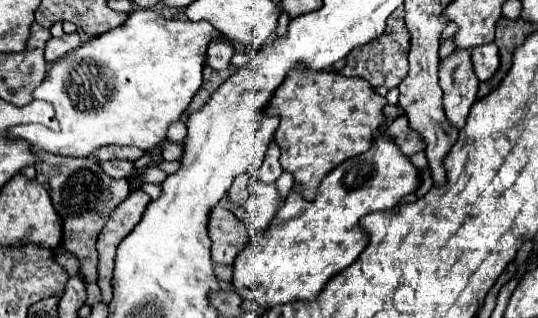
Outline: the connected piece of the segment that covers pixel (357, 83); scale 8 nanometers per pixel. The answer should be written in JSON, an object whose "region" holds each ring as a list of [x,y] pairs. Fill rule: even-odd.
{"region":[[[303,66],[289,72],[287,80],[275,90],[265,112],[279,118],[275,144],[281,150],[281,168],[293,174],[305,200],[313,200],[319,182],[337,164],[369,150],[375,132],[383,126],[383,106],[387,100],[361,78],[347,78],[337,72],[311,72]]]}

